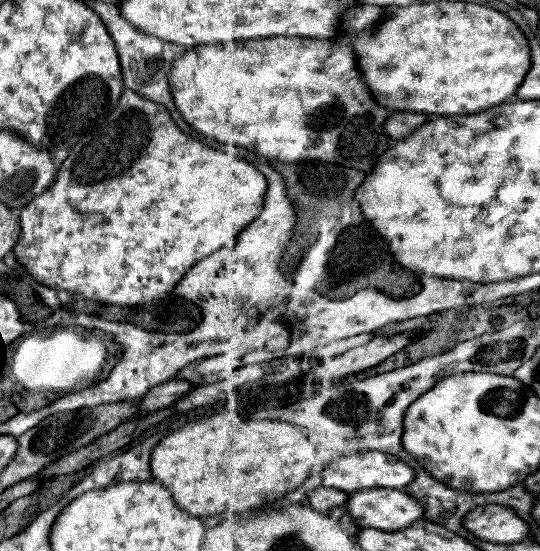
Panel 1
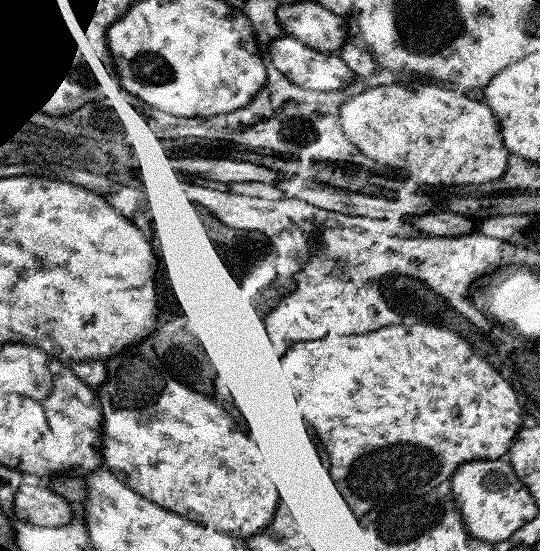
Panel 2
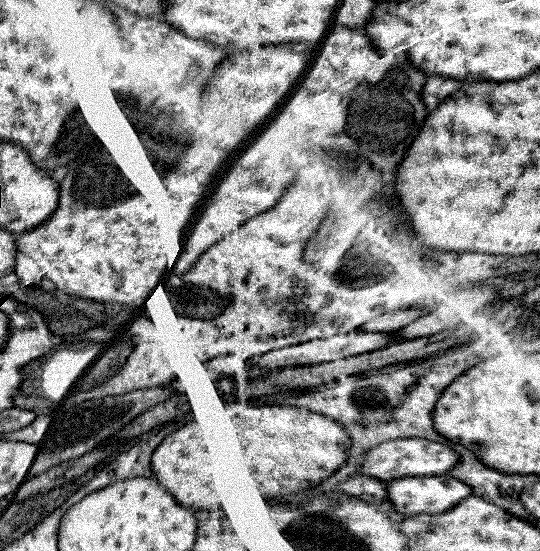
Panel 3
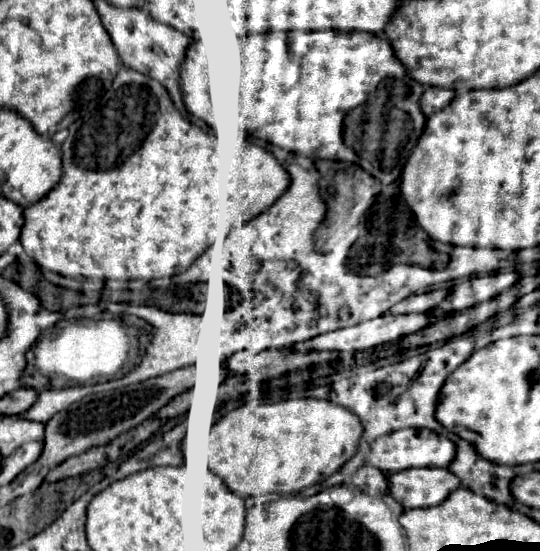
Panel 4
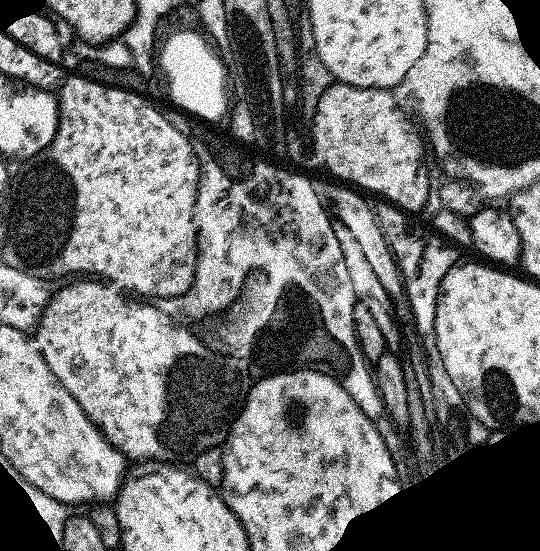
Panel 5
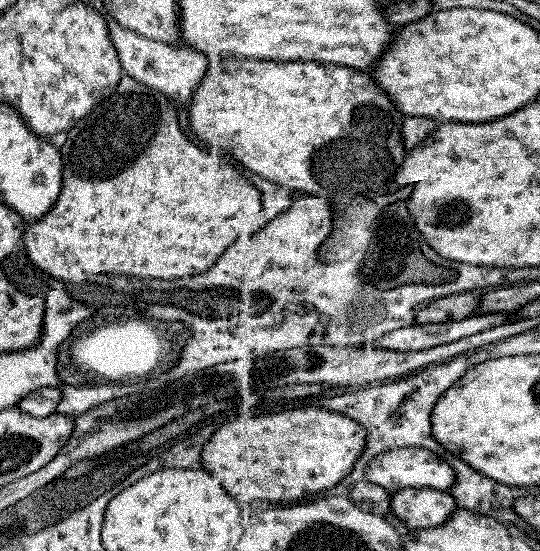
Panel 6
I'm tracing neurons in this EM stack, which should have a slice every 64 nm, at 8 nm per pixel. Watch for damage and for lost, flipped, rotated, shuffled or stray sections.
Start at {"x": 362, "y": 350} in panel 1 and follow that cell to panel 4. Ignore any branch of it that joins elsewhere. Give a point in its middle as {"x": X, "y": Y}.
{"x": 477, "y": 289}

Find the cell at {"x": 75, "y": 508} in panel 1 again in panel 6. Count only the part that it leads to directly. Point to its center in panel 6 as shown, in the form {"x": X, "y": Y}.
{"x": 178, "y": 522}

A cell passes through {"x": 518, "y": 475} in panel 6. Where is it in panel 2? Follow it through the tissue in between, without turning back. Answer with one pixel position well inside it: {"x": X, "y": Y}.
{"x": 191, "y": 56}

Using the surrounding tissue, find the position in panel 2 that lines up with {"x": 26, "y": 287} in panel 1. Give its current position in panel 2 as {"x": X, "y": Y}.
{"x": 533, "y": 389}

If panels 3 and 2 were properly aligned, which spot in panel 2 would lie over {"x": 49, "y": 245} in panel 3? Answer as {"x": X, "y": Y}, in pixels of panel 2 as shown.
{"x": 476, "y": 433}

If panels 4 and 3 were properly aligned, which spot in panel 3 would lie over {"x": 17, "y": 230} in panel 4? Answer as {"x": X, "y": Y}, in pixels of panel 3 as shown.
{"x": 15, "y": 260}

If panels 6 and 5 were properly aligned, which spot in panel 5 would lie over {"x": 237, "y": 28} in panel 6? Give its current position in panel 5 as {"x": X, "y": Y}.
{"x": 26, "y": 381}

